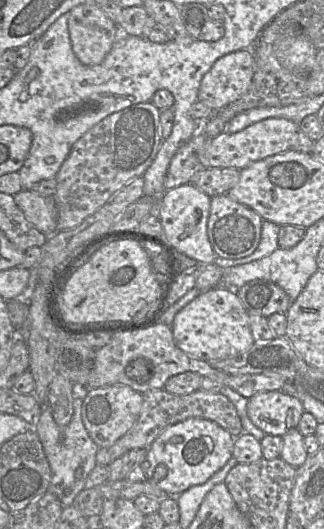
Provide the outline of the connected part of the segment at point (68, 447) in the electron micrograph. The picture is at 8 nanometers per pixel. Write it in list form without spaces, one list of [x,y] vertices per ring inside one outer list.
[[[74,384],[73,416],[67,426],[61,427],[56,423],[52,408],[46,400],[42,404],[40,419],[35,427],[51,470],[47,492],[57,496],[63,507],[74,504],[76,496],[87,487],[89,474],[97,465],[96,455],[100,447],[90,437],[81,414],[82,402],[88,390],[81,384]]]

